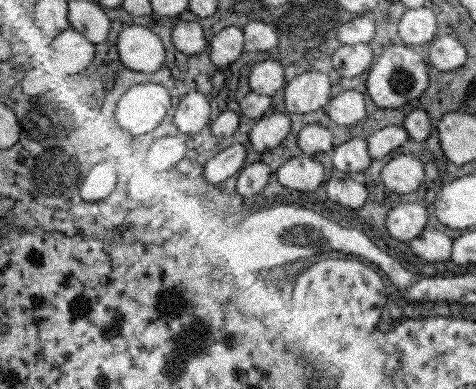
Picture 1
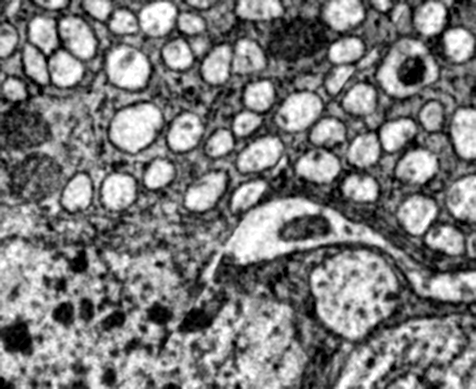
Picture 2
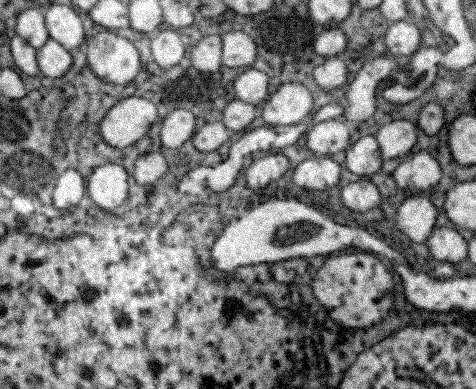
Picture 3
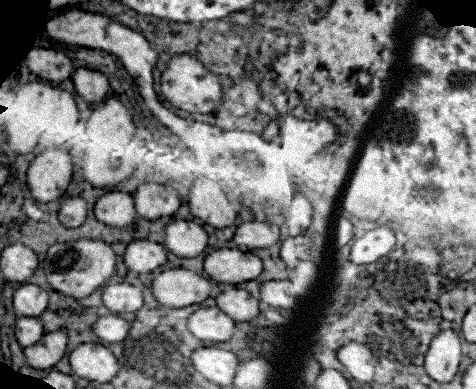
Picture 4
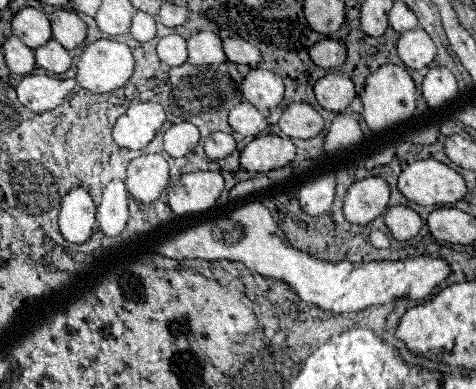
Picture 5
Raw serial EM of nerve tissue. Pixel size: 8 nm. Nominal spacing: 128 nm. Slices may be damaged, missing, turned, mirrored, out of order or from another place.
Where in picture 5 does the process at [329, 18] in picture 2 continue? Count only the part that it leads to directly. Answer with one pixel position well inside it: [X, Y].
[325, 11]

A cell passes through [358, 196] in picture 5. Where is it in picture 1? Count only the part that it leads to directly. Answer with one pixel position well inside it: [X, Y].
[406, 221]

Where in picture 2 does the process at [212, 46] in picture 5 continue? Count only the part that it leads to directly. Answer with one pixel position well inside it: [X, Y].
[216, 68]

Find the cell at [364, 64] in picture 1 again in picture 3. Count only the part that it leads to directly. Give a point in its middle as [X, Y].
[332, 74]

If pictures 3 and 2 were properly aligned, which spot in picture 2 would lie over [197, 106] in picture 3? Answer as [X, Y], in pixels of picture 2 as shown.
[201, 112]

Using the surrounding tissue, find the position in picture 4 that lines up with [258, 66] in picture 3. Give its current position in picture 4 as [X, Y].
[190, 334]

